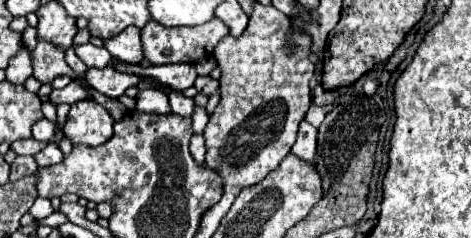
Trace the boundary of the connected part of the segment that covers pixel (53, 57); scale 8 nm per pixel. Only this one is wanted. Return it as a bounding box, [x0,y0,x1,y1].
[31,42,85,84]

